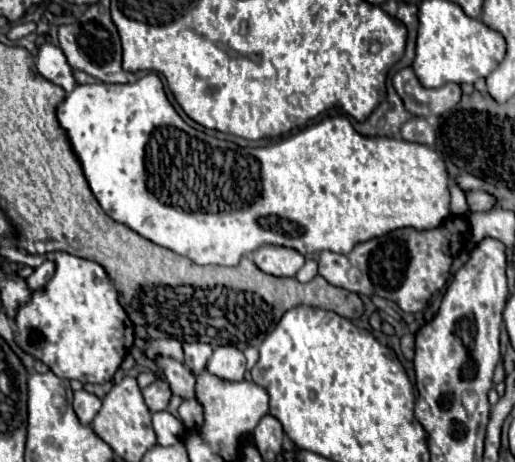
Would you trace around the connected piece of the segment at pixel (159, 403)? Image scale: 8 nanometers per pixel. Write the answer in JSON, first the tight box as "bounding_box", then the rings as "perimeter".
{"bounding_box":[142,381,172,413],"perimeter":[[[154,381],[142,391],[142,395],[144,395],[144,401],[146,401],[148,409],[154,413],[154,411],[164,411],[166,409],[172,391],[170,391],[166,381]]]}

